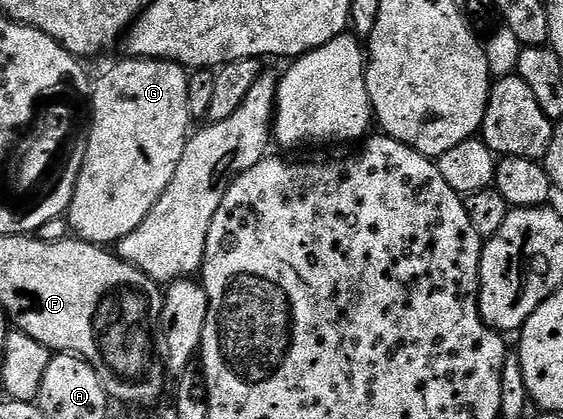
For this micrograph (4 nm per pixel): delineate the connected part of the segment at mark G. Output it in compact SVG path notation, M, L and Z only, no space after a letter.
M124 58L100 81L95 81L92 93L92 129L88 149L72 204L68 207L68 227L79 239L88 244L115 245L135 228L142 226L146 214L154 210L158 198L166 194L178 162L182 162L182 150L190 135L188 115L189 73L181 65L170 60L137 60Z

